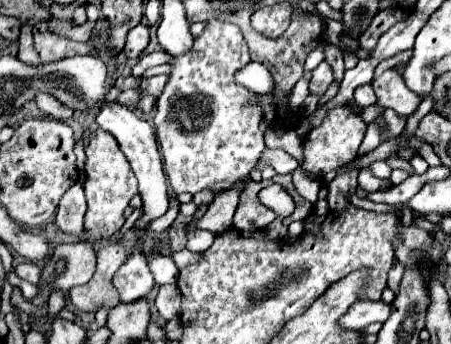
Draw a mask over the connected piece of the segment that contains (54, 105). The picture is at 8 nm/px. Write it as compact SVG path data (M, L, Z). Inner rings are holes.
M38 92L36 94L36 104L38 104L38 108L42 112L46 112L48 116L52 116L56 120L68 120L72 116L72 108L68 108L66 104L62 104L60 100L56 100L48 92Z

